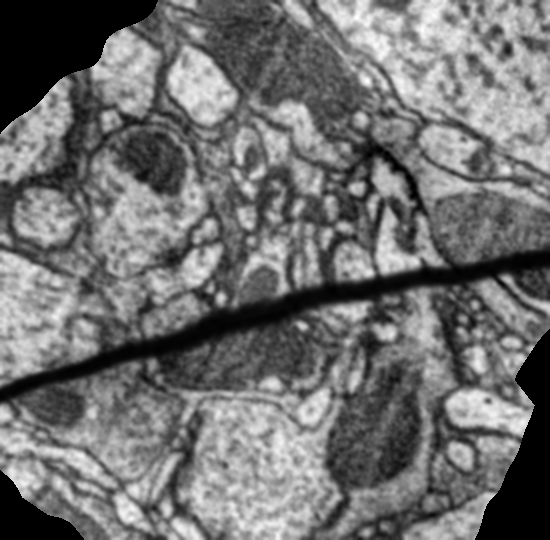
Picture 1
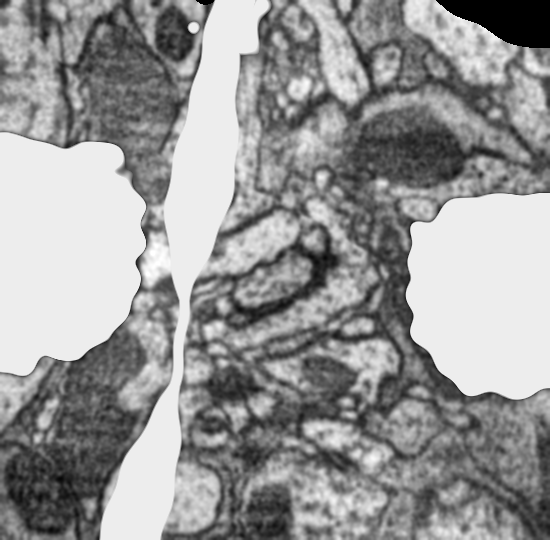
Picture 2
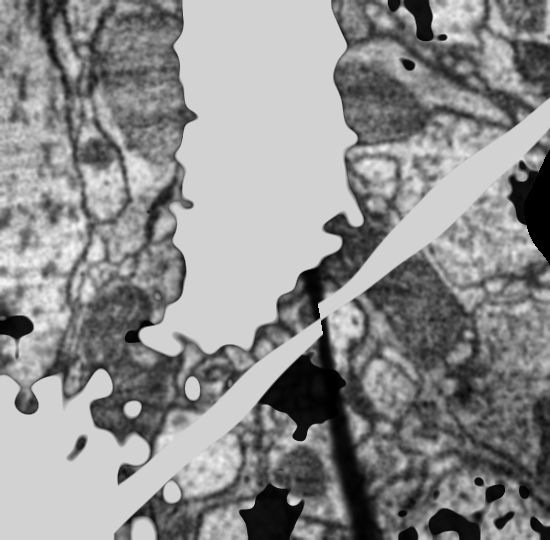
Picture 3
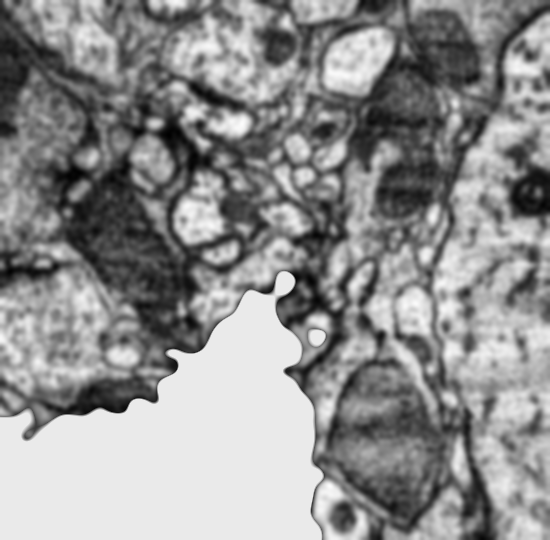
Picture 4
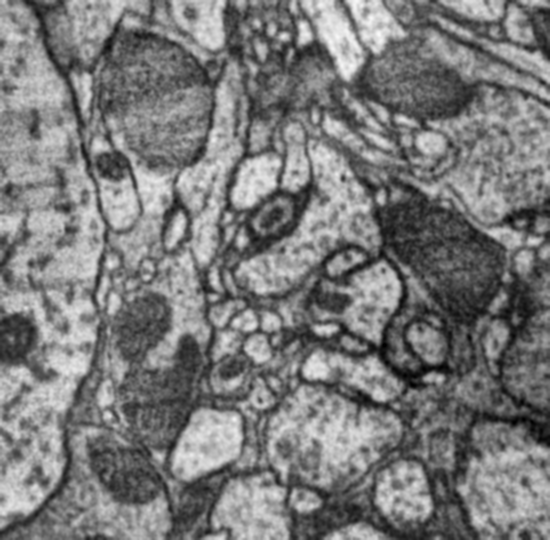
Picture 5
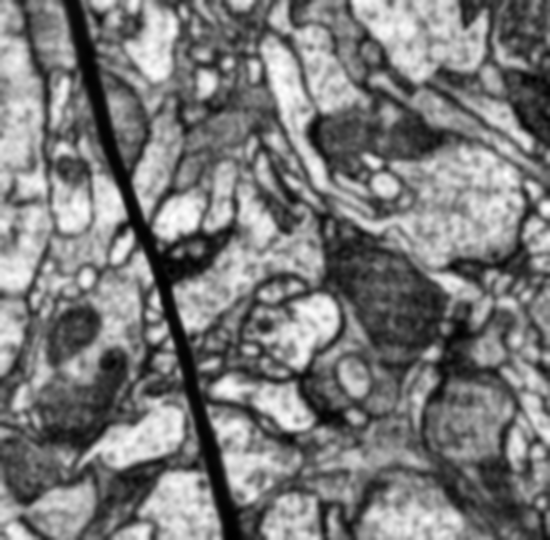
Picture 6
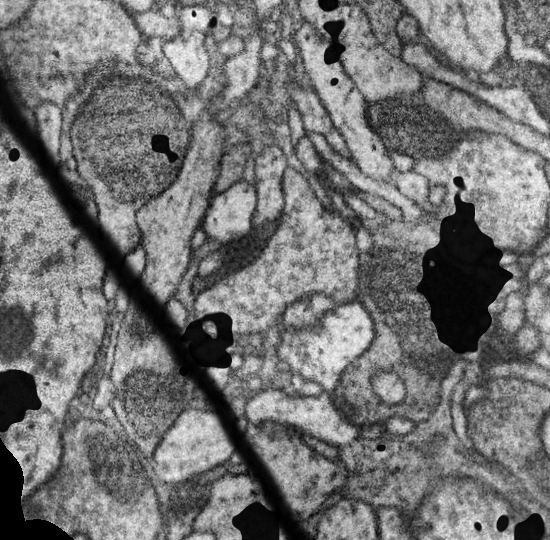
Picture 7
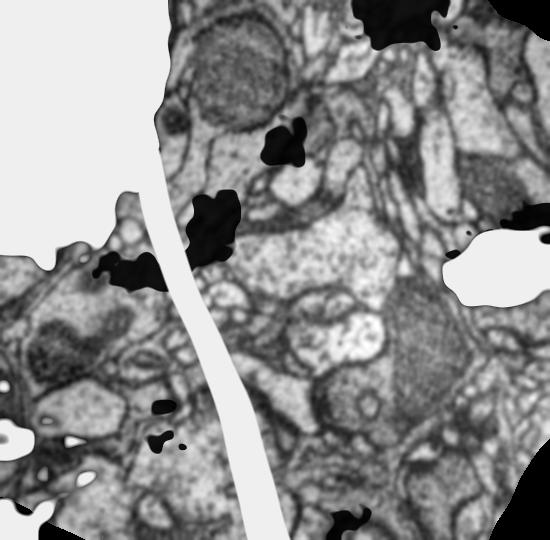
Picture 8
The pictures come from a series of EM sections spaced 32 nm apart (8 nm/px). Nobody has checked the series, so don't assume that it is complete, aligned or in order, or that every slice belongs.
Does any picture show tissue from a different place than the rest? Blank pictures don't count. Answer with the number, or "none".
none

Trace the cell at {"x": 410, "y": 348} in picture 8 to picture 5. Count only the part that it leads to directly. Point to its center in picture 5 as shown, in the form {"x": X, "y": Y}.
{"x": 445, "y": 266}

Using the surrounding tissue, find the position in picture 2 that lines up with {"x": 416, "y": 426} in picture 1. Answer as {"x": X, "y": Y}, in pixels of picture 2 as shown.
{"x": 382, "y": 115}

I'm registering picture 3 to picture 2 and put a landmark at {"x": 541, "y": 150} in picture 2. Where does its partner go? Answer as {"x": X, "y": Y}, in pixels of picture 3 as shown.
{"x": 512, "y": 104}

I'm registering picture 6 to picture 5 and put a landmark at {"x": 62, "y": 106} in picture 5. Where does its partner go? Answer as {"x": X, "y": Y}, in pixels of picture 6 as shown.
{"x": 35, "y": 102}

